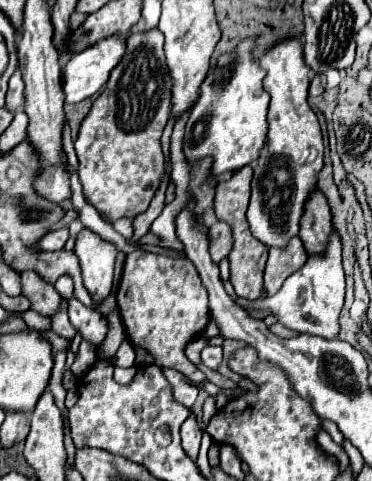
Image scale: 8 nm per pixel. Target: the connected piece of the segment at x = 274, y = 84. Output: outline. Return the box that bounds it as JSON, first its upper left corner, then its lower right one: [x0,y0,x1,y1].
[248,38,324,248]

